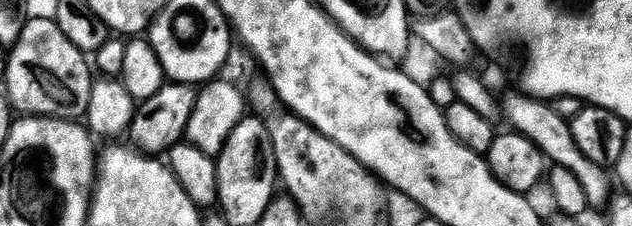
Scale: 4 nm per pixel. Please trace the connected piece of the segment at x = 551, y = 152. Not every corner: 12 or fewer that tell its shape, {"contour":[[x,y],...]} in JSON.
{"contour":[[521,91],[501,98],[509,128],[547,162],[572,171],[591,206],[607,204],[611,174],[576,147],[553,104]]}

